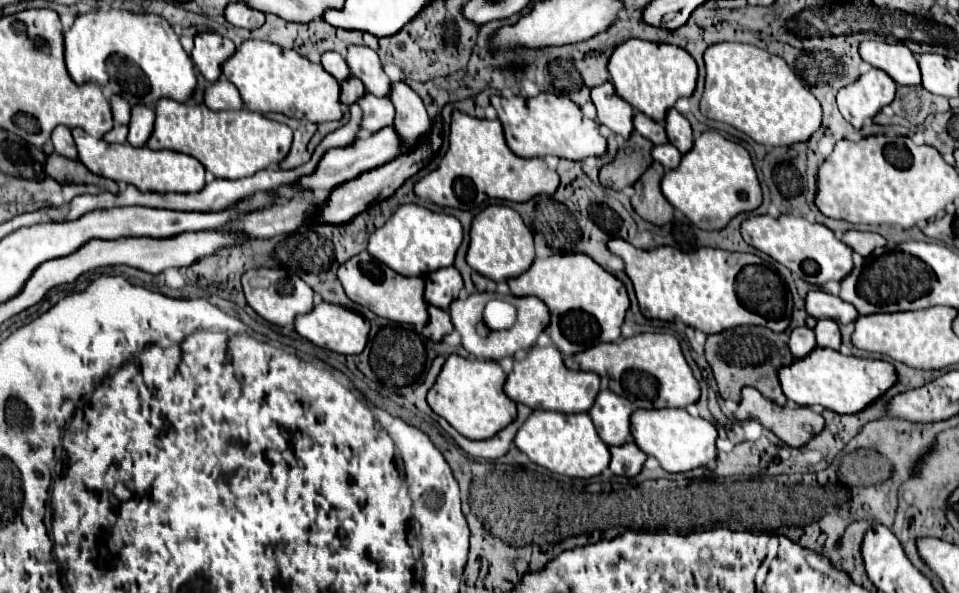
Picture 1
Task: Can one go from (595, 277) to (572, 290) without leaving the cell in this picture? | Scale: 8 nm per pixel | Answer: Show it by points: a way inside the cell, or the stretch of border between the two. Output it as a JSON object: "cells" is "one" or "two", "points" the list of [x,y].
{"cells":"one","points":[[587,287]]}

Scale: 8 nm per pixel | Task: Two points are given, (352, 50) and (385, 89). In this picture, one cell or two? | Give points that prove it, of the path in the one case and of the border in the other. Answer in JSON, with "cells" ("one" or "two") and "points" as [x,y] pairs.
{"cells":"one","points":[[368,68]]}

